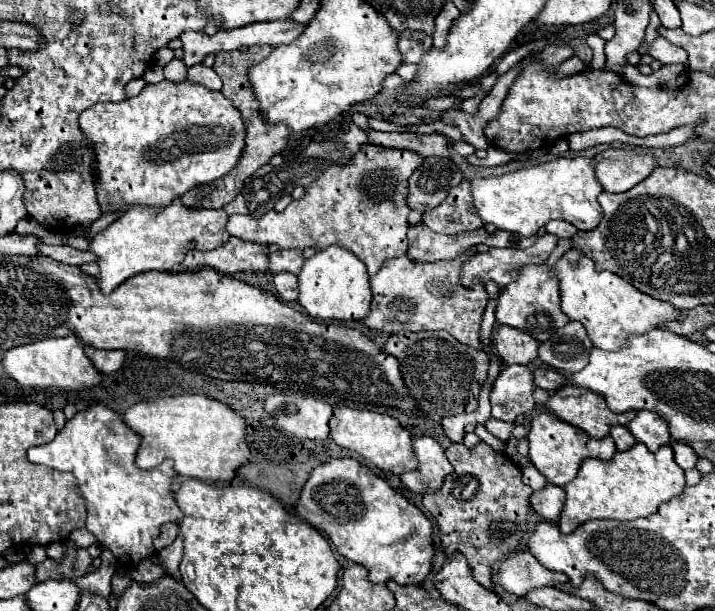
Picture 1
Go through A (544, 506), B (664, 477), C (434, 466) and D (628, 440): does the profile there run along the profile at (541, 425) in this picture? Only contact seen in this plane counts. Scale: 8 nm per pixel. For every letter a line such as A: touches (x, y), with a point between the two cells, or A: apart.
A: touches (555, 484)
B: touches (584, 460)
C: apart
D: touches (613, 442)

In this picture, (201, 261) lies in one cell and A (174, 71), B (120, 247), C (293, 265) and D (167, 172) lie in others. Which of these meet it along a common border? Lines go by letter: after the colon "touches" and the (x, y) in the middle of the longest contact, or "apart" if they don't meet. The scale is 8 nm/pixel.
A: apart
B: touches (202, 250)
C: touches (268, 261)
D: apart

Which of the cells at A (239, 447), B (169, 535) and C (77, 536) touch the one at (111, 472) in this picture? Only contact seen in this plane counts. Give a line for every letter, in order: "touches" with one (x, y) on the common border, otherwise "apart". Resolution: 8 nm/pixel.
A: touches (139, 445)
B: touches (159, 531)
C: touches (91, 533)

